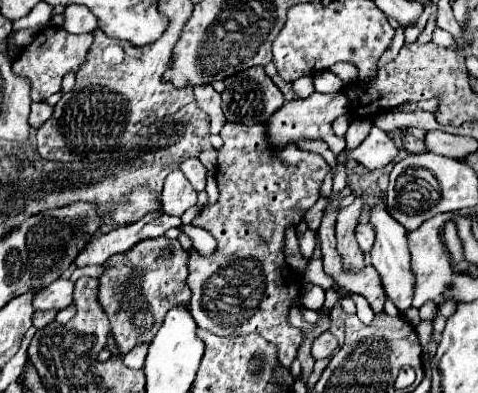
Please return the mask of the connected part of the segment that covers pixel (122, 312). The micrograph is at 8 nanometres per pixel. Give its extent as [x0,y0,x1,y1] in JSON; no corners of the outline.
[99,237,191,353]

